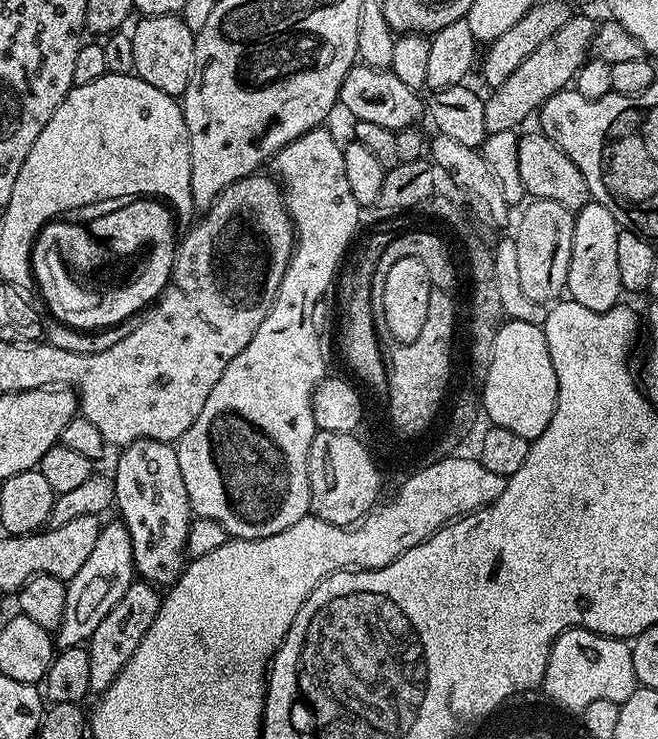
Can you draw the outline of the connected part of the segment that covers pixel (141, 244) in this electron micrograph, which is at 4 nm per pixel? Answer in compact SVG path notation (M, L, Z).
M132 198L127 202L121 203L113 212L108 212L105 216L96 216L89 224L71 224L71 219L61 218L53 220L46 225L36 236L36 241L32 243L32 278L35 287L40 287L40 296L44 299L43 307L52 311L51 315L59 320L61 324L68 325L69 328L77 330L108 330L113 326L120 326L127 316L135 314L139 308L147 309L168 287L172 279L172 263L176 257L178 247L178 232L176 236L176 224L172 221L172 212L167 203L155 198Z

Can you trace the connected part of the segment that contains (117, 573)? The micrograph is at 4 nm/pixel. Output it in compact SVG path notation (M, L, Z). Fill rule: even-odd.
M113 518L109 524L105 523L101 527L98 538L94 541L94 550L90 550L90 555L86 558L85 564L78 570L78 574L74 574L74 578L67 581L66 610L62 614L62 622L59 628L55 629L54 632L55 647L57 649L78 648L87 645L89 638L94 634L94 630L98 630L98 626L102 623L102 618L106 618L106 614L110 614L110 610L114 610L118 598L122 598L122 594L126 594L126 590L133 583L134 558L130 546L130 534L126 530L123 520Z

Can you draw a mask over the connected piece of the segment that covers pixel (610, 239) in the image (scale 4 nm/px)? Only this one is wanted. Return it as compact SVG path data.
M590 202L575 213L574 246L570 250L570 274L567 295L586 310L605 312L621 303L622 289L618 278L618 234L621 229L606 206Z

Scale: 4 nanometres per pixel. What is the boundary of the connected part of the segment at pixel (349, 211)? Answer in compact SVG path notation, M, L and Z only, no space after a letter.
M324 126L311 128L278 150L270 161L295 232L288 269L262 326L258 326L246 350L222 370L222 378L218 378L214 390L210 390L210 398L206 398L206 406L202 406L202 414L198 414L190 430L186 430L175 445L193 513L220 523L229 537L238 540L261 540L282 534L286 526L294 526L294 522L309 515L312 506L308 459L310 442L318 431L312 413L312 395L326 376L324 344L320 341L324 336L324 315L328 312L324 299L336 280L336 267L348 243L356 236L362 212L361 204L350 190L350 182L346 182L341 141L336 141L326 129Z

